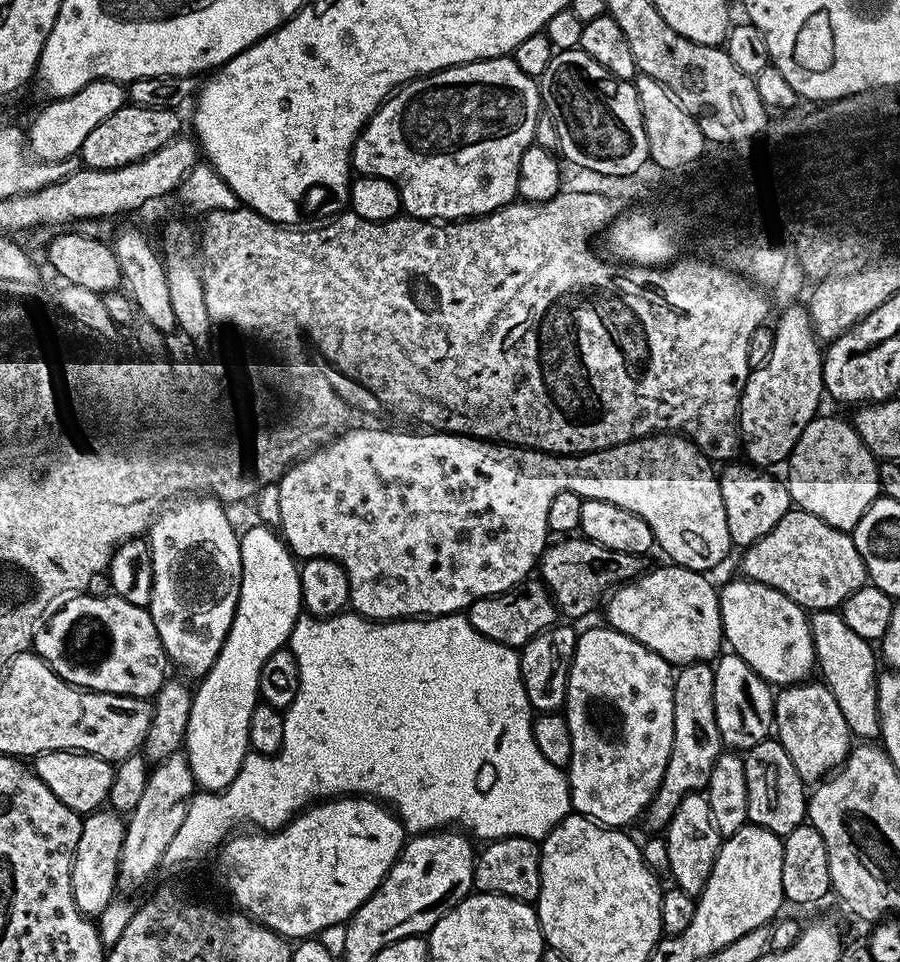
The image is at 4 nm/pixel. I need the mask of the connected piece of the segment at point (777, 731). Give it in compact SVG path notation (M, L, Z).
M801 682L781 687L774 696L774 736L790 754L790 762L806 782L819 782L848 759L854 737L848 728L838 698L823 682Z

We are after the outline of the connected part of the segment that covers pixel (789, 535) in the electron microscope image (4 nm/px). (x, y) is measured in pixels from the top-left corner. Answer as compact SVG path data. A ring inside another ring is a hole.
M790 510L758 542L743 549L740 568L745 577L762 582L790 598L805 610L836 610L854 590L869 583L868 571L851 535L822 522L809 512Z

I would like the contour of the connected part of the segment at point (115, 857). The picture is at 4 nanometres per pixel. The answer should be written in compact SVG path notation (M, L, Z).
M97 810L83 817L76 857L72 863L72 893L78 910L86 917L100 917L114 902L115 896L112 895L118 892L125 827L125 817L111 810Z

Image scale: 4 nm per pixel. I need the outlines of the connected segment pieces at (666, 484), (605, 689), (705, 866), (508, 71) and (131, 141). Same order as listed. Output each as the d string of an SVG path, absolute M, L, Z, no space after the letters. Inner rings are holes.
M370 427L350 429L341 436L329 440L328 443L323 443L308 456L293 464L278 483L278 506L280 507L278 528L282 533L284 543L296 558L309 560L325 556L331 560L337 560L346 570L350 582L348 598L351 611L366 620L387 622L460 614L478 598L497 596L506 590L515 588L523 580L529 579L539 565L540 557L543 556L546 547L544 536L546 537L550 502L554 502L554 498L558 498L558 494L563 492L578 494L583 501L601 500L638 514L638 518L642 518L642 522L650 526L655 547L661 548L669 556L667 559L671 563L680 565L681 568L708 574L711 573L711 568L718 567L727 558L728 551L733 551L730 526L726 526L726 506L722 506L722 490L717 469L712 469L715 468L713 461L709 460L700 448L683 434L653 434L613 448L603 448L597 452L553 454L443 430L391 432L388 428Z
M611 626L604 628L588 628L581 631L576 638L576 649L572 655L570 666L570 678L568 679L568 698L566 701L566 715L570 726L570 738L572 739L572 761L568 764L566 775L568 777L568 791L572 794L573 809L579 815L604 825L605 828L617 830L627 829L627 824L632 824L643 817L648 803L654 798L662 778L666 774L666 766L670 762L670 750L674 742L674 668L667 660L662 659L657 652L651 652L646 646L642 646L634 638L622 634Z
M691 792L686 798L682 798L678 810L674 810L674 818L670 818L668 823L666 839L670 854L671 883L686 890L686 894L699 897L714 870L714 862L722 843L721 834L712 821L707 795Z
M511 55L495 56L489 60L475 60L469 64L460 64L456 68L444 68L440 72L433 72L419 80L409 80L407 84L396 89L380 109L369 118L364 125L356 145L352 148L352 167L359 175L386 178L398 190L403 211L419 220L433 222L455 222L467 220L473 216L487 216L496 212L506 204L517 199L518 170L522 162L522 154L527 148L533 147L536 138L536 123L542 111L542 88L533 77L522 74L518 62Z
M125 103L124 107L110 114L106 122L98 122L98 126L90 130L86 142L82 142L80 147L79 159L89 168L117 168L138 162L181 135L180 114L174 108L152 109Z

